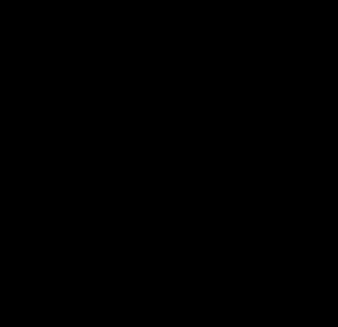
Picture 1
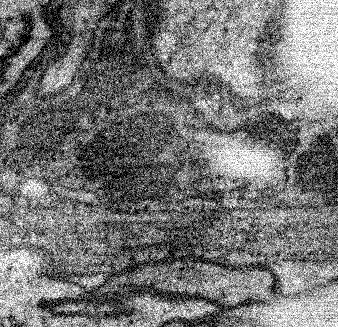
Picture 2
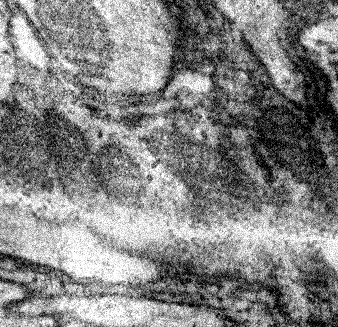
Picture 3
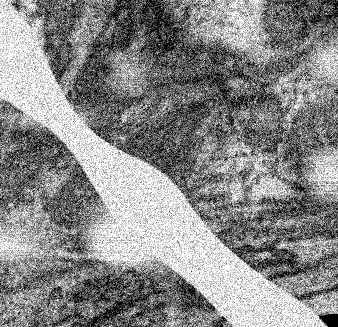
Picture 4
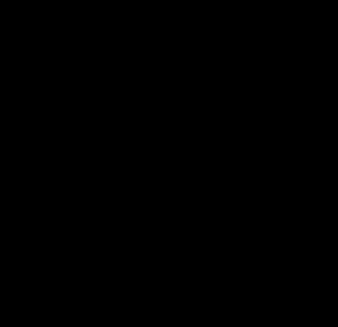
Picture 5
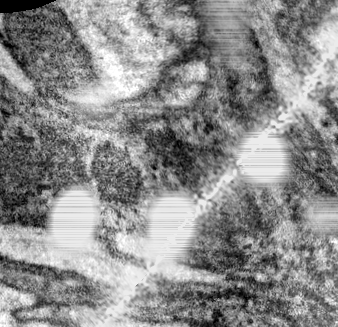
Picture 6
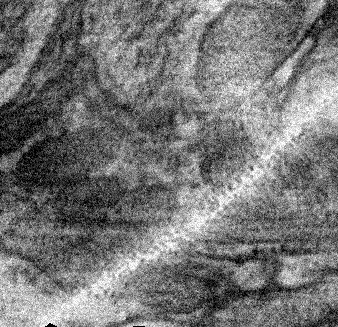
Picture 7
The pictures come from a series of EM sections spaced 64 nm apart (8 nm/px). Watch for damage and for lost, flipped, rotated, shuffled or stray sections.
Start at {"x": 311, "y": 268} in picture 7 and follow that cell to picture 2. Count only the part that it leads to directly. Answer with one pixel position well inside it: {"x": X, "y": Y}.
{"x": 294, "y": 280}

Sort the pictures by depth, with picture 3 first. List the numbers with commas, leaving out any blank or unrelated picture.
3, 6, 4, 2, 7

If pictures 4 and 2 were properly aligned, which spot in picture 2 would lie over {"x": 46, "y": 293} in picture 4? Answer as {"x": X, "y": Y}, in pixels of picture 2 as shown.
{"x": 76, "y": 230}

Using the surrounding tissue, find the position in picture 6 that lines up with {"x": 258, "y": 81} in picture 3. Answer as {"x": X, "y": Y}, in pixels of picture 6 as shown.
{"x": 250, "y": 69}

